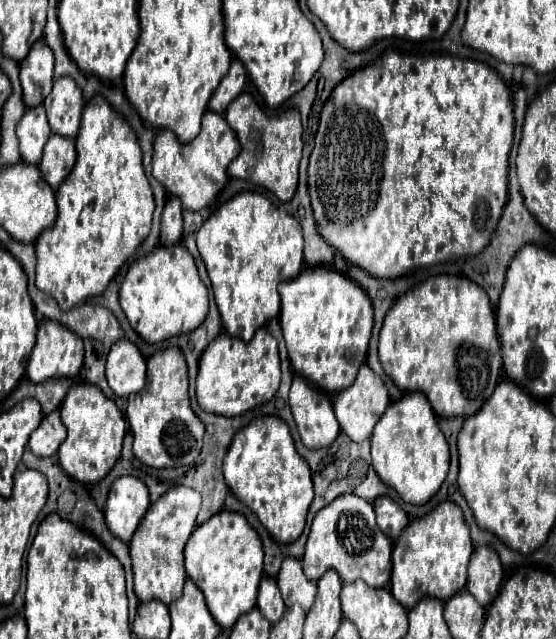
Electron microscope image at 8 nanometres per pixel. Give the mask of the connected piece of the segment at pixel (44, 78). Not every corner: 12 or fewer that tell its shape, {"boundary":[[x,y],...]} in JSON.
{"boundary":[[40,39],[20,63],[26,107],[52,89],[54,55]]}

